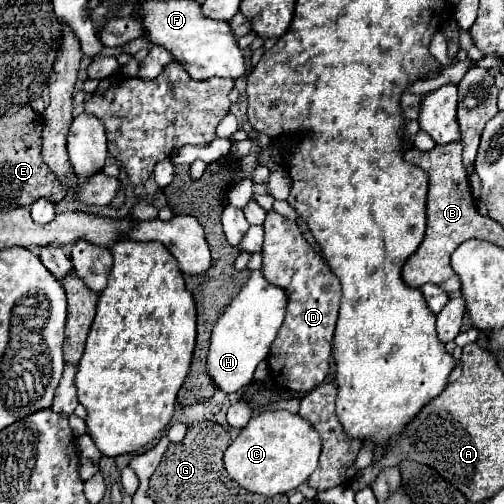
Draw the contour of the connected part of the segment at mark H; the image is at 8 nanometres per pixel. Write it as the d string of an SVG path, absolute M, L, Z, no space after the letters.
M258 270L252 272L240 294L218 318L210 336L206 368L216 388L230 394L238 392L240 388L252 382L258 362L264 360L270 352L270 344L274 342L282 326L284 314L286 314L286 292L282 288L270 286Z

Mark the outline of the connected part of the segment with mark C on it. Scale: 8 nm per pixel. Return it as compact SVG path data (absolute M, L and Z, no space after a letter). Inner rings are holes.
M286 410L262 412L240 430L238 438L228 446L224 454L224 464L228 474L246 490L276 496L294 492L304 484L318 466L320 456L320 436L314 426L300 414Z

